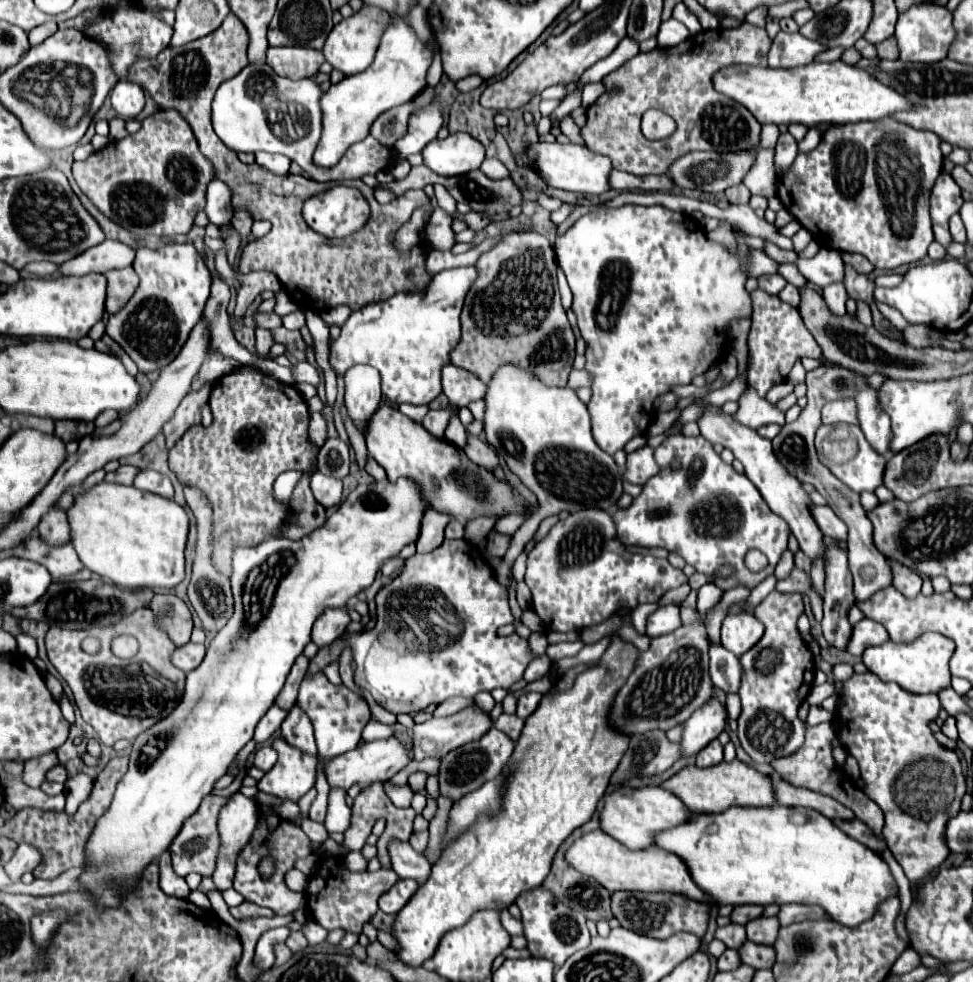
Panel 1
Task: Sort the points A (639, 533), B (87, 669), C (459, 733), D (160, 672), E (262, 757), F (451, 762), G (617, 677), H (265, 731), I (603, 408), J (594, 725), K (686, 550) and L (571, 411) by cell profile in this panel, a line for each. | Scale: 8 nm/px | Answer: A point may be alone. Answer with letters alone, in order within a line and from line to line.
A K
B D
C
E
F
G J
H
I
L

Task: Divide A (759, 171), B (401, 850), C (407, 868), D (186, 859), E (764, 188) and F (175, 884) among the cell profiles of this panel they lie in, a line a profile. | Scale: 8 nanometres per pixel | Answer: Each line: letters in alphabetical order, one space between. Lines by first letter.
A E
B C
D
F

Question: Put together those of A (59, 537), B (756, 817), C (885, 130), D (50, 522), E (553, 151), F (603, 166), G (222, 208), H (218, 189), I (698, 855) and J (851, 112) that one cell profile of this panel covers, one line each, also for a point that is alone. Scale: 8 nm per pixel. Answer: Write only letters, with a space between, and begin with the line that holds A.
A D
B I
C
E F
G H
J

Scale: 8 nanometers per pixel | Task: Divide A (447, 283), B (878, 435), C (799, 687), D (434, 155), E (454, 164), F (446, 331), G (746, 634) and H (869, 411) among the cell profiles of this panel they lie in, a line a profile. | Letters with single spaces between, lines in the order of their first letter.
A F
B H
C
D E
G

